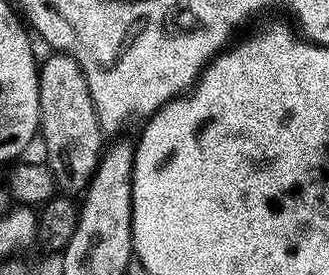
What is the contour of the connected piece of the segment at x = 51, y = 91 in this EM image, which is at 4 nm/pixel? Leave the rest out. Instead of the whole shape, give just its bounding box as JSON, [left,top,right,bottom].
[38,53,106,193]

